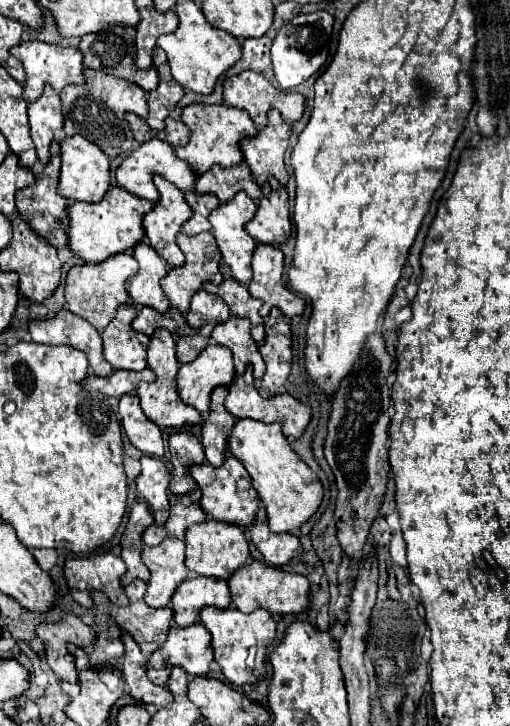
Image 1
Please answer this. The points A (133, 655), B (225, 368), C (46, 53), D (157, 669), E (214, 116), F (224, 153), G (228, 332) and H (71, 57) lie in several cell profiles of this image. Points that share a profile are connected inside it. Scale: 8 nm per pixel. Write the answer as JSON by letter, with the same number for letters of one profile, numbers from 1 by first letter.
{"A":1,"B":2,"C":3,"D":4,"E":5,"F":5,"G":6,"H":3}

